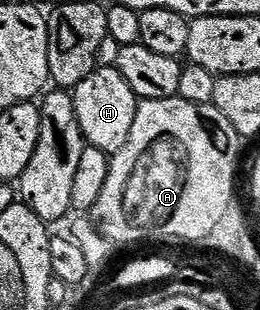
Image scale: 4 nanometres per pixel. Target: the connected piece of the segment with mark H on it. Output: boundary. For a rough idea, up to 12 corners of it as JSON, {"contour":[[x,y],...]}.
{"contour":[[116,67],[72,99],[87,145],[111,156],[130,140],[138,99]]}

